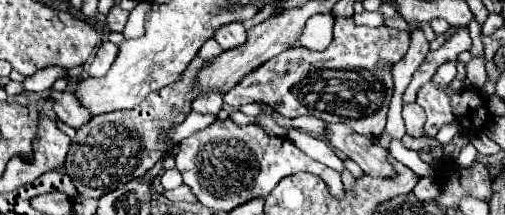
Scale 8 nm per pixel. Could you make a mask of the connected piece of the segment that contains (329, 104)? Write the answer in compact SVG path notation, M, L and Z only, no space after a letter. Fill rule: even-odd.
M338 18L334 24L334 38L322 52L304 46L288 48L286 52L270 58L262 66L246 74L222 98L226 104L238 108L248 102L266 102L276 112L298 118L316 116L324 122L348 122L358 134L378 138L386 126L386 112L392 96L392 76L378 72L378 60L398 62L410 44L406 32L386 26L354 26L352 18Z

